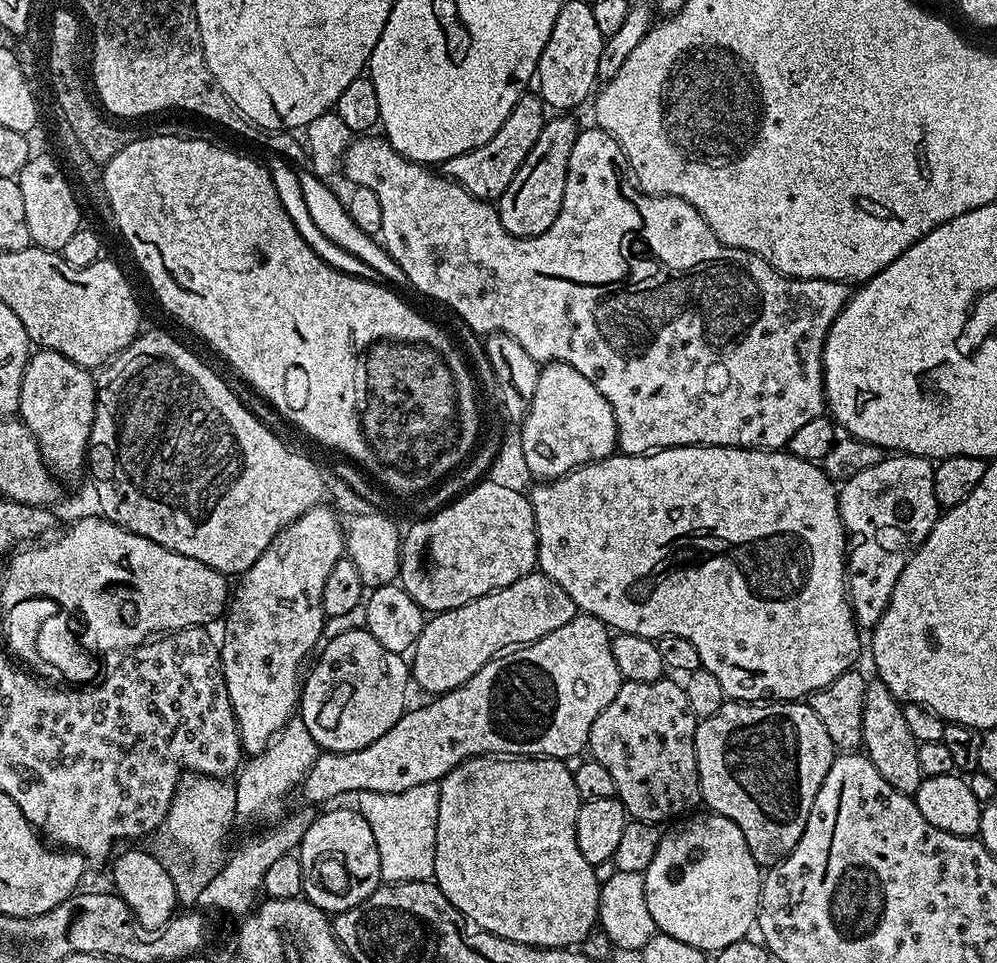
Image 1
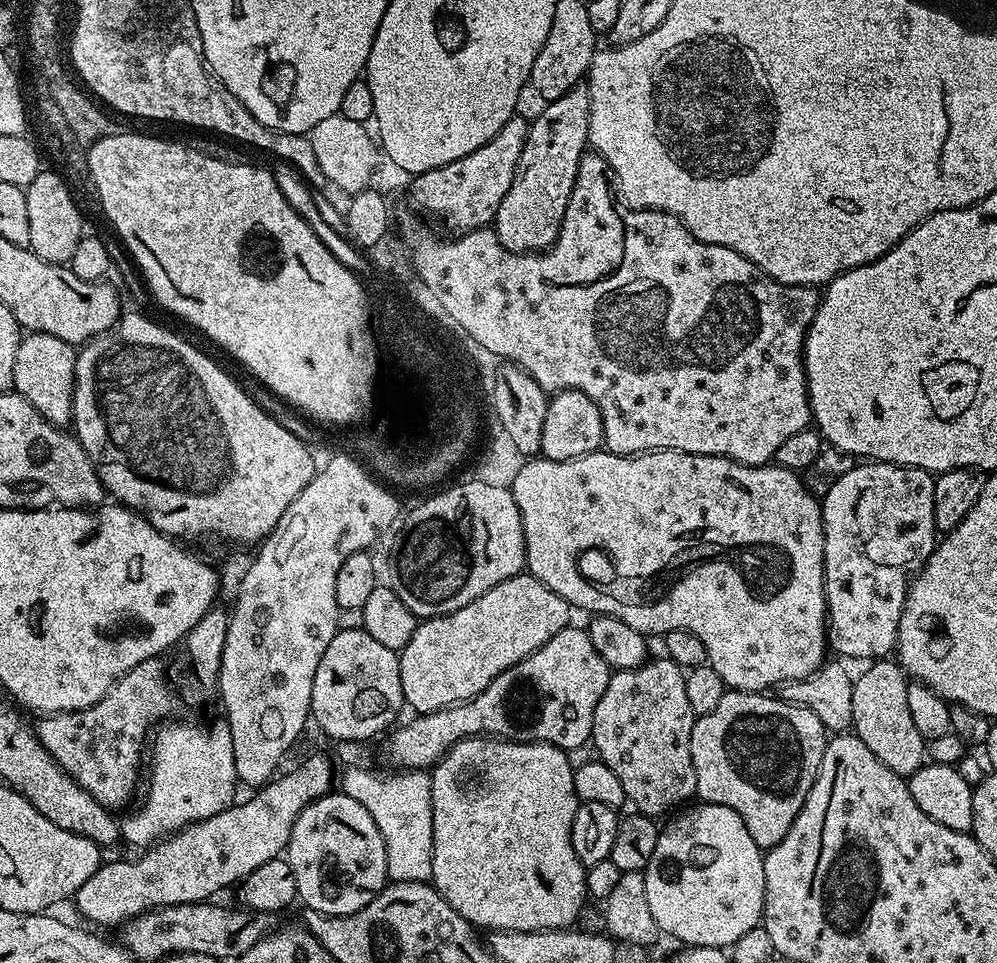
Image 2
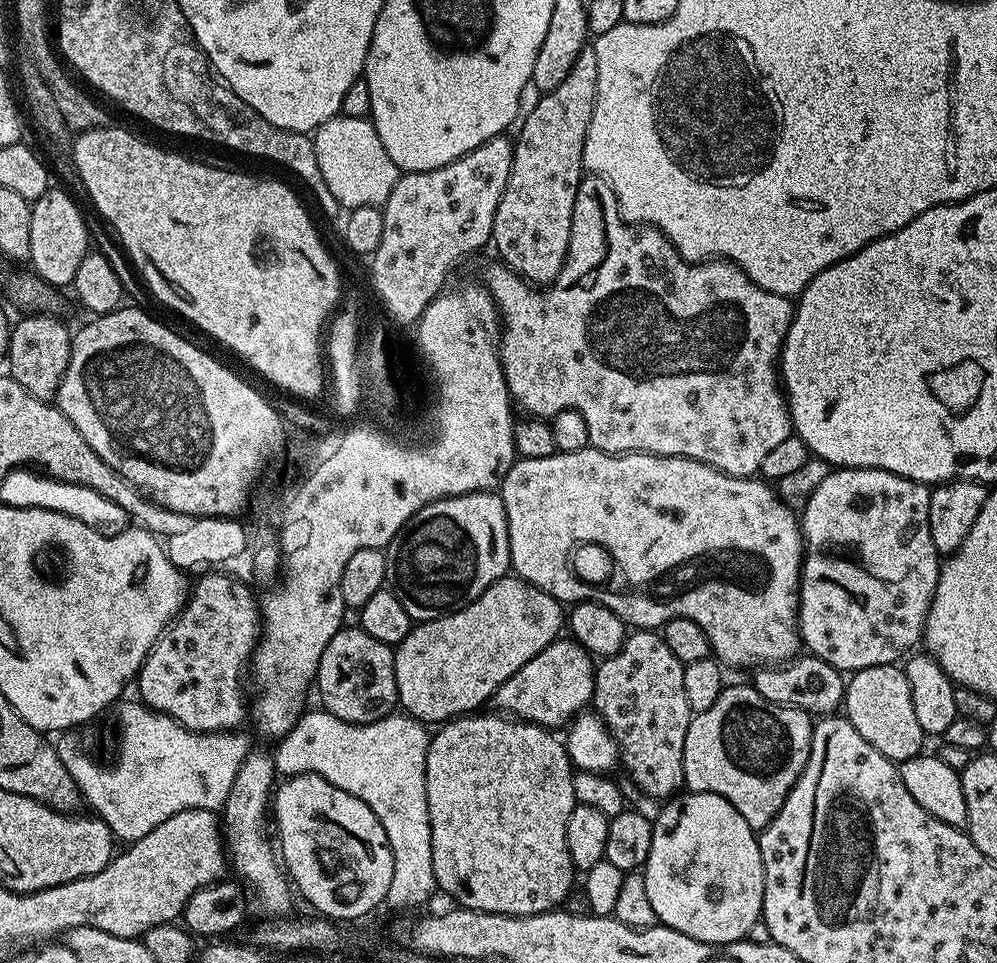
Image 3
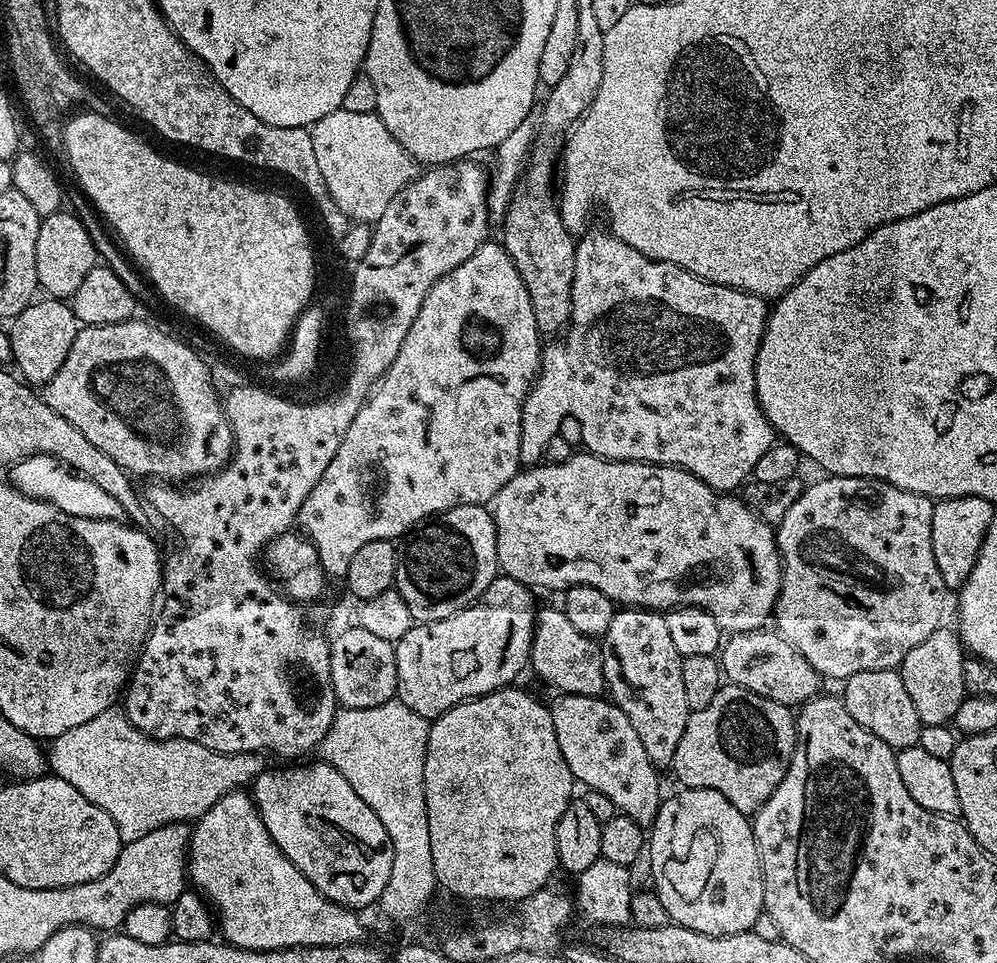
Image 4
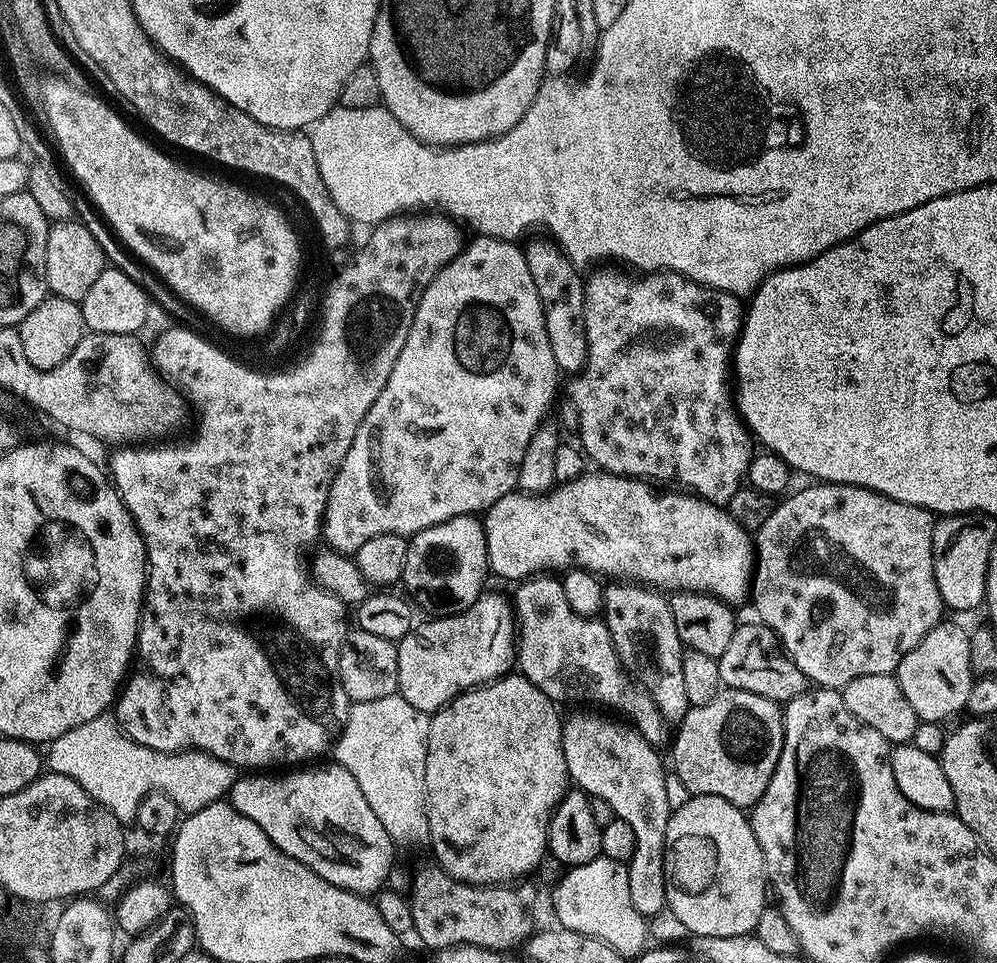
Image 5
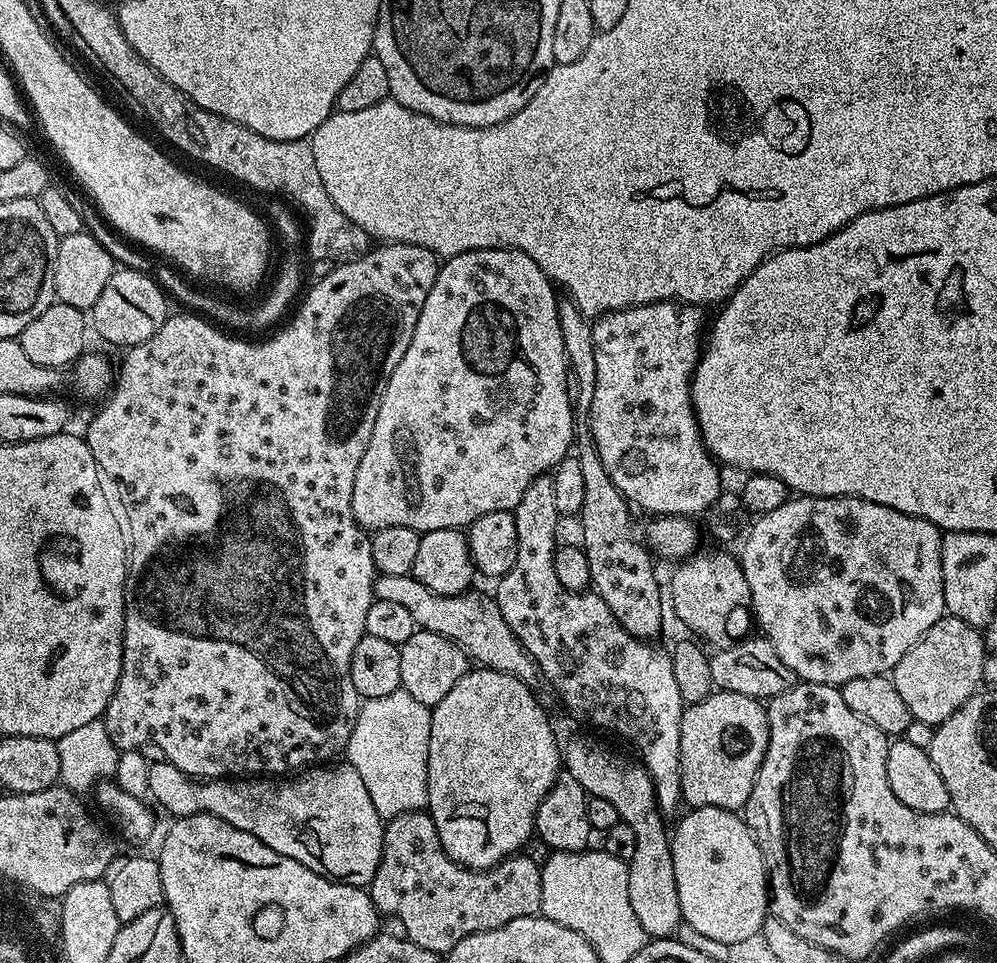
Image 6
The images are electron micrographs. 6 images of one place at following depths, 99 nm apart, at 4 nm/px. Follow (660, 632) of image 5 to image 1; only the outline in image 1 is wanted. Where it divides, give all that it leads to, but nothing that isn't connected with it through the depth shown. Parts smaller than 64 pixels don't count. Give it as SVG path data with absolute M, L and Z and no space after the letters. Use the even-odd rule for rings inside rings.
M671 679L654 682L623 681L618 694L614 694L614 702L610 702L610 706L606 706L606 710L594 718L587 746L591 759L602 762L602 766L606 766L606 771L614 777L615 797L622 802L629 817L654 825L659 825L660 820L675 821L691 813L695 804L701 803L694 750L698 721L690 710L690 702L686 702L683 683L676 681L675 684Z

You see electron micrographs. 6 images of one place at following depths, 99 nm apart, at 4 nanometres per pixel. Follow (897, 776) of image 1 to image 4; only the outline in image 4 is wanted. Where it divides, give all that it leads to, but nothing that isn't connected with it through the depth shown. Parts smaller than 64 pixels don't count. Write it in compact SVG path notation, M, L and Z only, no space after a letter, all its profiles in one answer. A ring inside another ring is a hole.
M897 669L862 670L862 674L854 674L843 681L842 688L846 710L850 710L850 715L854 717L854 722L858 722L858 726L866 726L870 734L878 734L878 738L882 738L882 742L886 742L894 750L919 745L922 725L918 710L914 710L914 702L906 690L906 682L902 682Z

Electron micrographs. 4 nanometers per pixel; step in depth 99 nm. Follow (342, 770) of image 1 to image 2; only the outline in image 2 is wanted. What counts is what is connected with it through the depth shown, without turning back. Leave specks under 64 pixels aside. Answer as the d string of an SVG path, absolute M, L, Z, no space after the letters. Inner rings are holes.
M569 626L554 634L554 638L534 650L534 654L522 658L522 662L502 670L502 674L498 674L498 678L494 678L494 682L490 682L482 694L467 704L455 704L437 712L416 714L411 717L413 720L409 724L401 723L387 737L388 756L396 763L393 765L397 769L428 770L466 736L494 736L502 740L517 740L523 744L553 744L565 750L580 748L591 741L594 706L598 706L598 698L602 698L602 690L606 690L609 675L609 666L602 662L598 650L594 650L594 642L590 642L587 631L583 627ZM308 756L301 762L297 768L292 768L288 773L277 775L275 778L268 781L267 784L255 789L251 793L252 797L249 800L244 800L241 804L229 803L218 814L214 814L210 818L205 820L199 820L193 824L187 824L184 828L178 832L173 832L170 836L165 836L163 840L151 845L147 850L139 853L140 857L137 860L112 860L109 862L101 863L100 869L97 870L90 878L86 878L86 882L79 888L74 897L74 903L76 908L85 916L88 920L93 920L96 924L117 924L117 926L123 926L128 923L129 920L133 920L135 916L140 916L143 912L149 911L153 908L165 908L166 906L174 906L175 904L203 904L211 901L219 894L223 888L228 888L239 885L246 877L250 875L254 870L258 870L258 866L262 866L262 862L270 862L277 859L287 849L290 842L290 834L294 830L294 822L298 822L298 814L302 814L302 810L310 802L314 802L318 798L327 796L329 792L334 788L334 776L332 780L332 764L324 756Z

